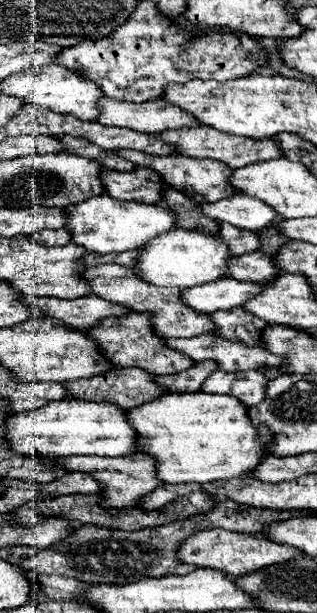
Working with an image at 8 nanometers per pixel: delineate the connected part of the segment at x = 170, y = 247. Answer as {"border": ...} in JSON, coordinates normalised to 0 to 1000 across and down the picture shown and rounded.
{"border":[[[558,372],[527,382],[508,382],[502,388],[483,388],[445,408],[445,421],[426,440],[470,463],[609,470],[703,454],[710,440],[722,437],[722,421],[729,421],[729,408],[697,385]]]}

